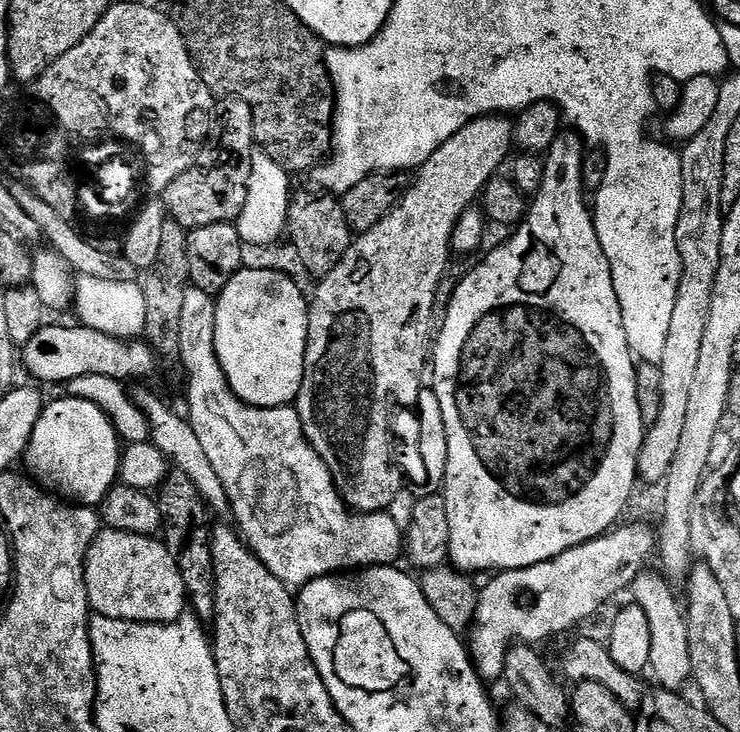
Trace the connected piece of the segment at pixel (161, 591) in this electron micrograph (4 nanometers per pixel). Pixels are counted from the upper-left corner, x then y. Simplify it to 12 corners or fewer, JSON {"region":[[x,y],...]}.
{"region":[[104,528],[84,557],[97,616],[169,624],[190,604],[160,538]]}

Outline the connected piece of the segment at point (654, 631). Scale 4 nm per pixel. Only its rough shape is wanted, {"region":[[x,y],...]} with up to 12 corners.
{"region":[[659,571],[634,578],[661,689],[692,680],[685,609]]}

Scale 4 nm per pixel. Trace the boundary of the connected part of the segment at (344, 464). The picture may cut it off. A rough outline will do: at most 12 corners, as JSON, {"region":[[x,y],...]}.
{"region":[[479,116],[317,283],[294,407],[351,511],[402,489],[456,223],[513,155]]}

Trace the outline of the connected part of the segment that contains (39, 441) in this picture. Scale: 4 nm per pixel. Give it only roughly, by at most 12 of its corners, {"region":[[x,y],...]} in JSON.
{"region":[[94,402],[45,403],[22,457],[76,506],[118,482],[122,441]]}

